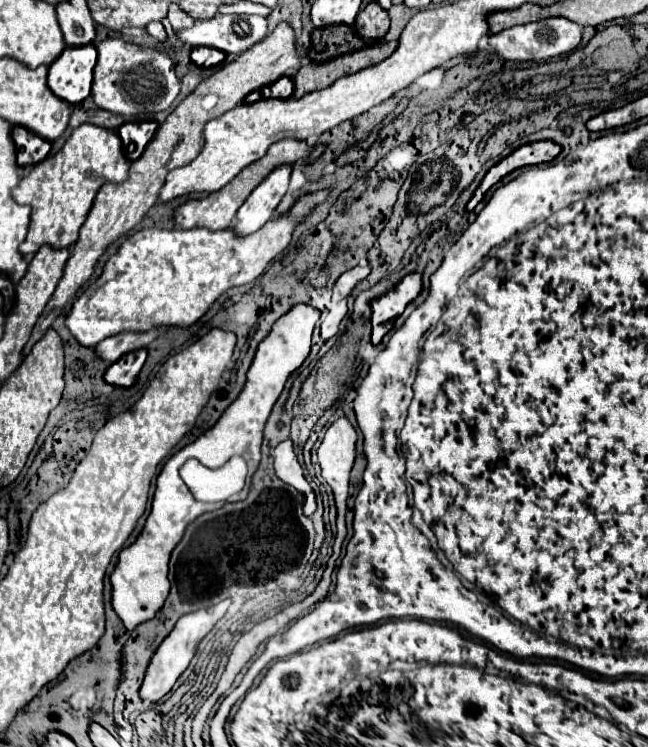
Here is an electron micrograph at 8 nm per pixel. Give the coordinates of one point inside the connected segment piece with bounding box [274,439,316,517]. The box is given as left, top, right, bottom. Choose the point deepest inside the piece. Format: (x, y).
(288, 469)

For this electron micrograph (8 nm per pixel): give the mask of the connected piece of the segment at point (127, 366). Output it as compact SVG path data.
M136 349L134 353L126 353L126 357L120 357L116 363L112 363L104 375L104 379L112 385L120 387L130 387L134 385L144 361L146 361L148 351L146 349Z

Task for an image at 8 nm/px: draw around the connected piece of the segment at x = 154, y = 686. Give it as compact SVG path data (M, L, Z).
M224 593L224 597L220 597L220 599L222 598L227 599L226 601L220 601L218 605L212 605L210 609L198 609L198 611L194 611L194 613L188 613L188 615L182 615L182 617L178 619L178 623L174 625L174 629L170 631L170 635L168 635L168 637L166 637L166 639L164 639L164 641L160 643L160 647L158 647L158 649L156 649L156 653L154 653L154 657L150 659L150 665L148 665L148 669L146 669L146 679L144 679L144 683L142 683L142 689L140 689L140 697L142 697L144 701L152 701L152 703L156 703L156 701L160 701L160 699L162 699L162 697L164 697L164 695L166 695L166 693L168 693L168 691L170 691L170 689L174 687L174 683L178 681L178 677L180 677L180 675L182 675L182 673L186 671L186 667L190 665L190 661L192 661L192 657L194 657L194 653L196 653L196 647L198 647L198 643L200 643L200 641L202 641L202 639L204 639L204 637L206 637L206 635L208 635L208 633L212 631L212 627L214 627L214 625L216 625L216 623L218 623L218 621L220 621L220 619L222 619L222 617L224 617L224 615L226 615L226 613L231 609L231 605L233 602L231 597L227 596L227 594Z

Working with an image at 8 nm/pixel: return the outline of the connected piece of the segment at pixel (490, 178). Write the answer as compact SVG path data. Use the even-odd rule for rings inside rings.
M534 141L528 145L522 145L518 149L514 149L510 155L506 155L500 163L496 163L494 167L488 169L488 173L484 175L482 183L478 185L478 189L474 191L472 199L468 201L466 209L472 211L484 197L484 193L498 183L504 175L508 175L510 171L518 169L518 167L526 167L526 165L540 165L540 163L550 163L556 155L560 153L560 145L554 141Z

